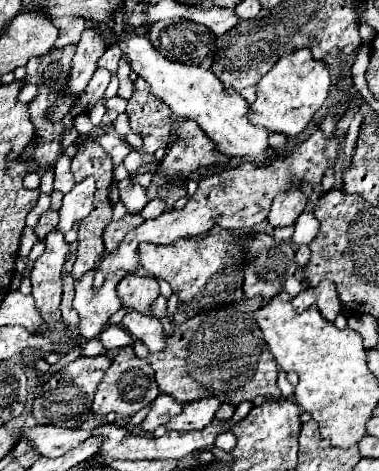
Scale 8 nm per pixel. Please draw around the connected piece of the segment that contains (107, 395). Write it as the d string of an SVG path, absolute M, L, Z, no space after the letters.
M125 346L119 350L119 354L115 356L115 360L111 362L111 366L107 370L107 376L99 384L91 410L99 416L107 416L109 412L133 416L141 408L149 406L157 396L159 396L159 388L155 384L155 372L147 364L147 360L141 360L135 356L133 346Z

